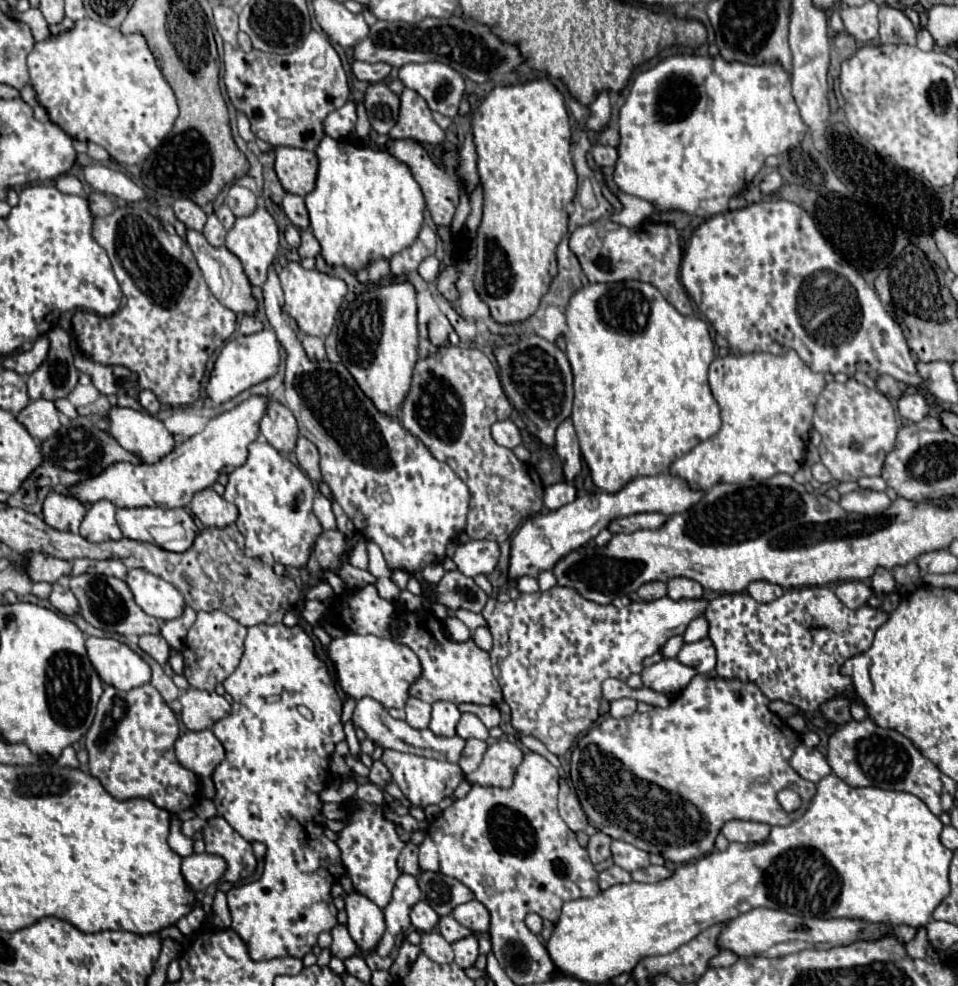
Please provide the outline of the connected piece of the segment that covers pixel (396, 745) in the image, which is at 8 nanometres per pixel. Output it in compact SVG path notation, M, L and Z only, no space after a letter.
M364 697L360 701L356 701L356 709L352 715L352 723L354 727L360 727L366 737L370 741L374 741L376 745L380 745L382 749L394 749L394 751L402 751L402 753L412 753L412 755L420 755L420 757L432 757L432 759L446 759L446 761L458 761L466 741L458 735L454 737L438 737L436 733L432 733L430 729L412 729L410 725L406 725L406 721L400 719L392 719L388 715L388 711L374 699Z

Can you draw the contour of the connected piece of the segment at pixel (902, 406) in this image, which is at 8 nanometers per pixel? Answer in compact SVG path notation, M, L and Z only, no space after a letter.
M920 393L904 395L898 399L898 413L908 421L922 421L930 411L930 405L926 403L926 397Z

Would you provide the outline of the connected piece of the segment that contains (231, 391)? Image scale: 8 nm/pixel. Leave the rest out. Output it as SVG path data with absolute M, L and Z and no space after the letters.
M262 329L260 333L254 335L238 335L236 339L228 341L224 345L224 349L220 351L216 363L214 363L214 371L210 375L208 381L208 397L214 399L216 403L224 403L236 395L240 395L242 391L250 389L252 385L258 385L262 381L266 381L268 377L272 377L278 371L280 365L280 343L276 339L276 333L272 329Z

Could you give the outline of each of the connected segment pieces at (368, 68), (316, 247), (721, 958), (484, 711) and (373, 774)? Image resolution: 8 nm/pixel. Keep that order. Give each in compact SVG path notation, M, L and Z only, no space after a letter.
M356 61L352 65L352 73L356 75L356 79L360 81L368 81L368 83L378 83L384 81L392 71L392 65L388 63L366 63L366 61Z
M310 229L302 231L302 243L298 247L298 253L300 253L300 257L316 257L316 255L320 255L320 243L316 241L316 237L312 235Z
M722 951L718 953L718 957L714 957L714 961L710 961L710 967L730 967L738 961L738 955L734 951Z
M462 703L458 709L462 713L478 715L480 721L486 725L486 729L498 727L498 723L500 723L500 711L498 711L496 705L468 705L468 703Z
M376 761L374 765L372 765L372 769L370 769L370 775L368 775L368 779L372 781L372 783L376 783L376 785L386 785L388 781L390 781L390 773L388 773L388 769L380 763L380 761Z

